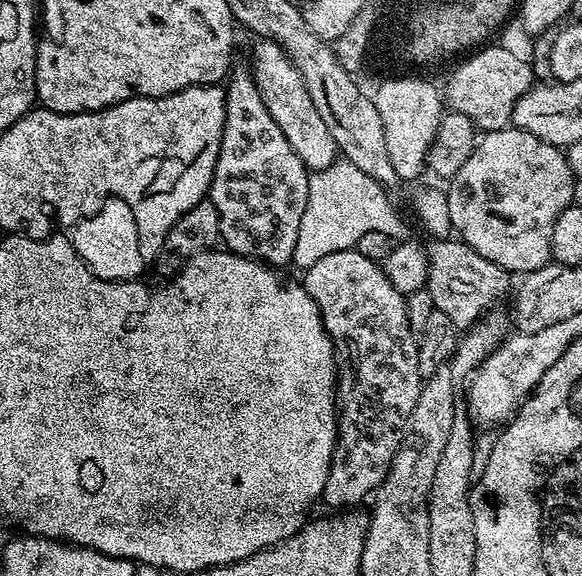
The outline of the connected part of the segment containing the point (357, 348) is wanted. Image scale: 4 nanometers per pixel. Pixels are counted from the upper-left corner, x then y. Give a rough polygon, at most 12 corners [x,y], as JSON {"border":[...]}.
{"border":[[356,248],[302,275],[336,352],[323,504],[386,479],[418,403],[405,294]]}

